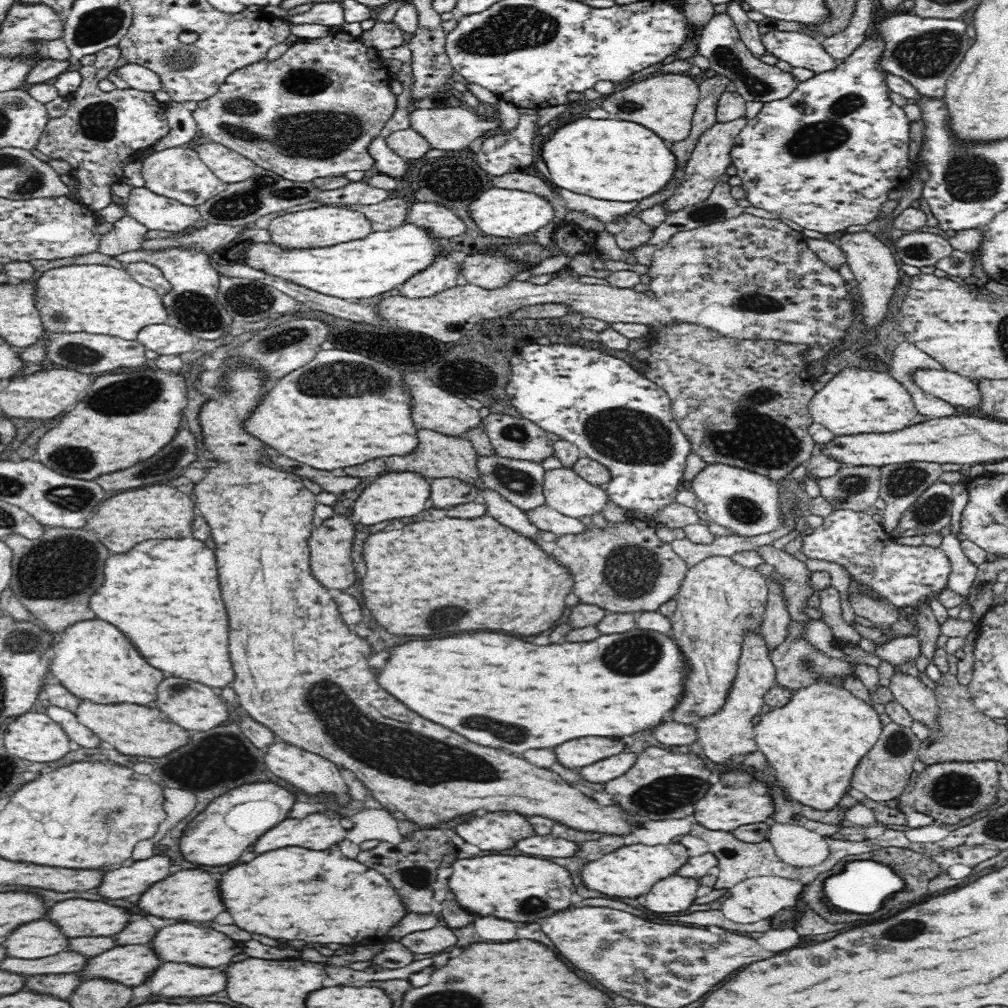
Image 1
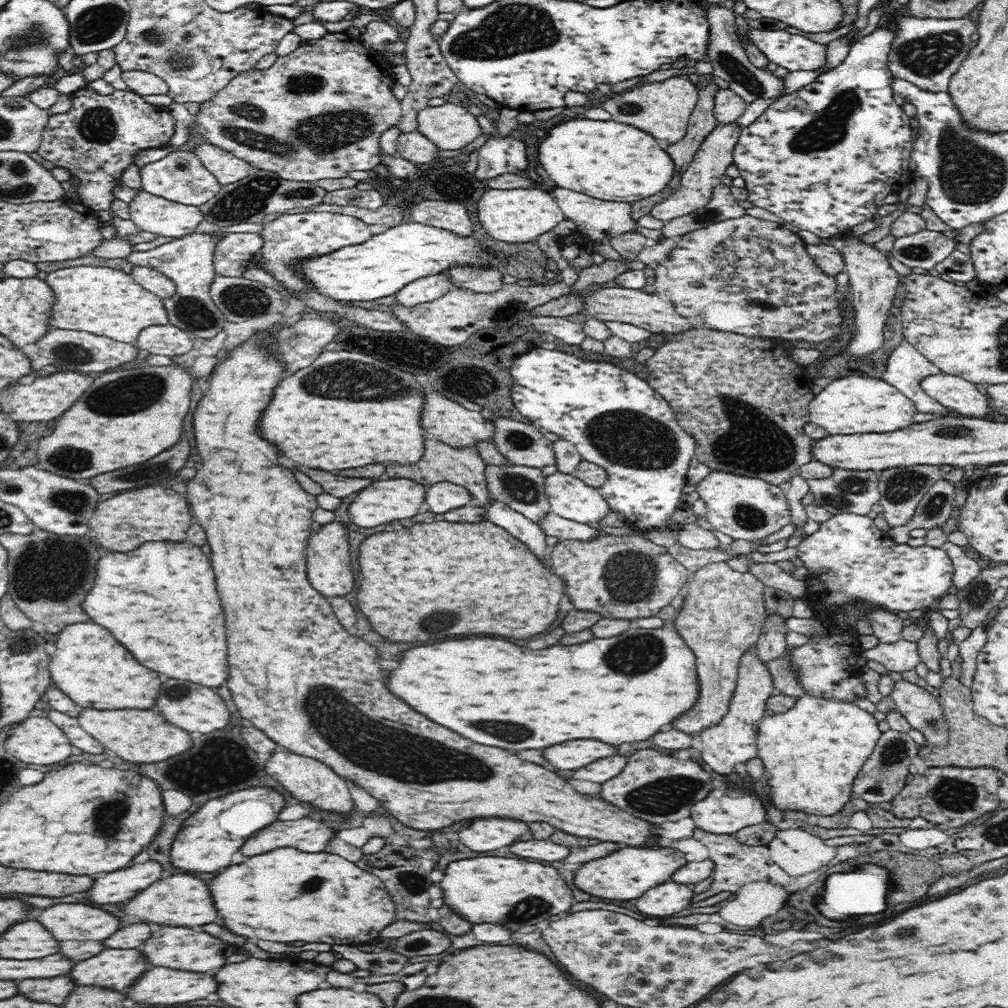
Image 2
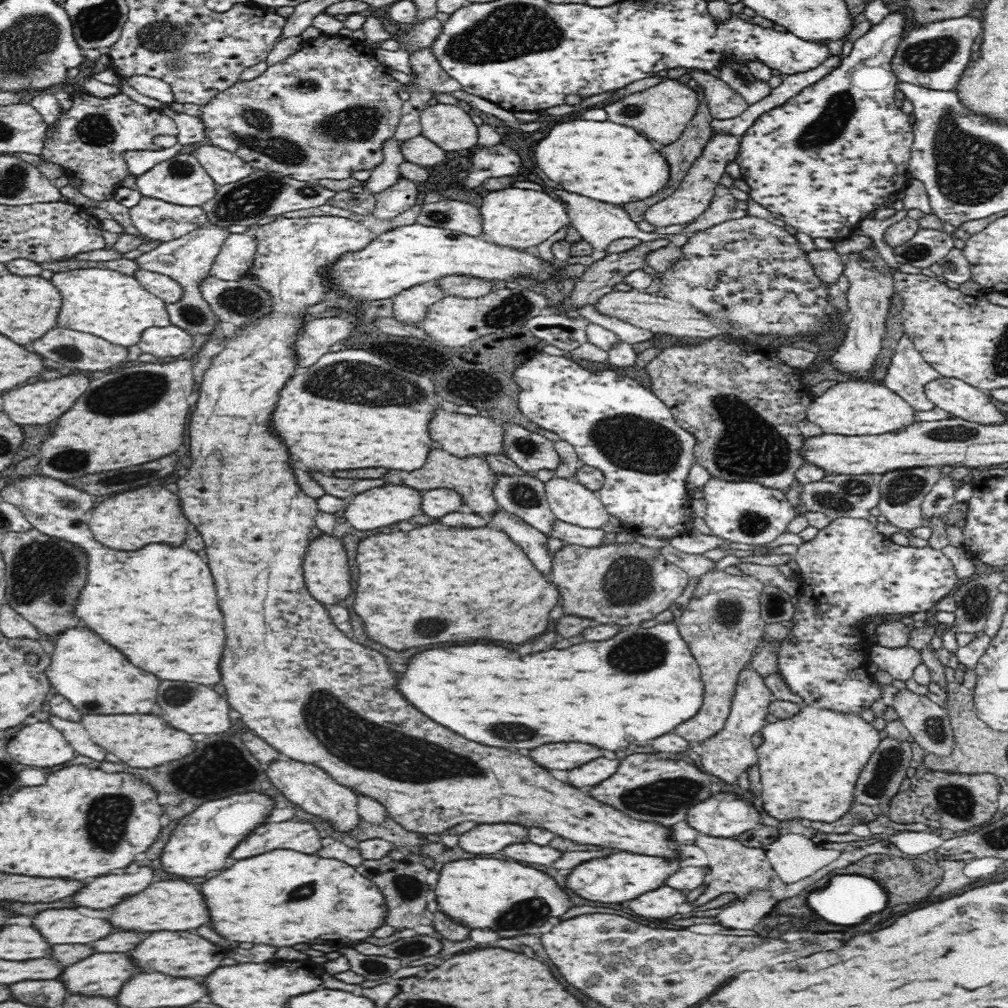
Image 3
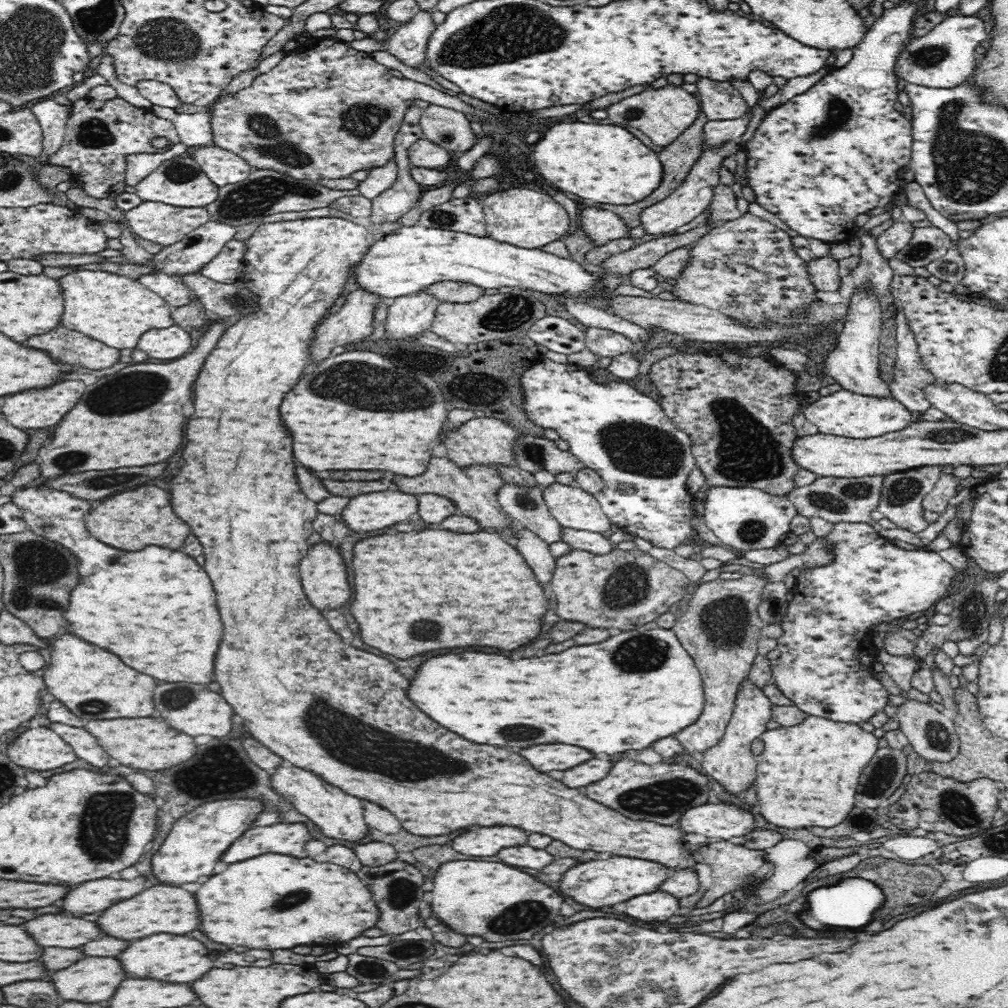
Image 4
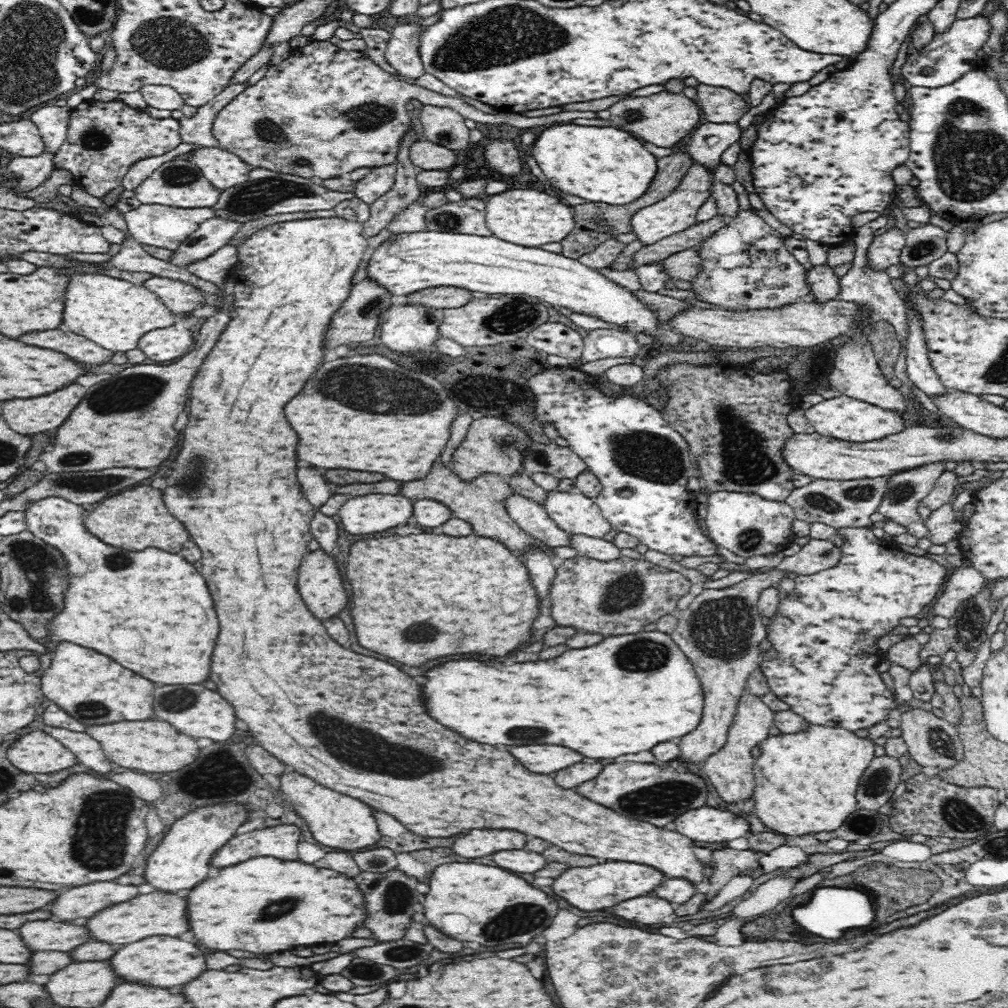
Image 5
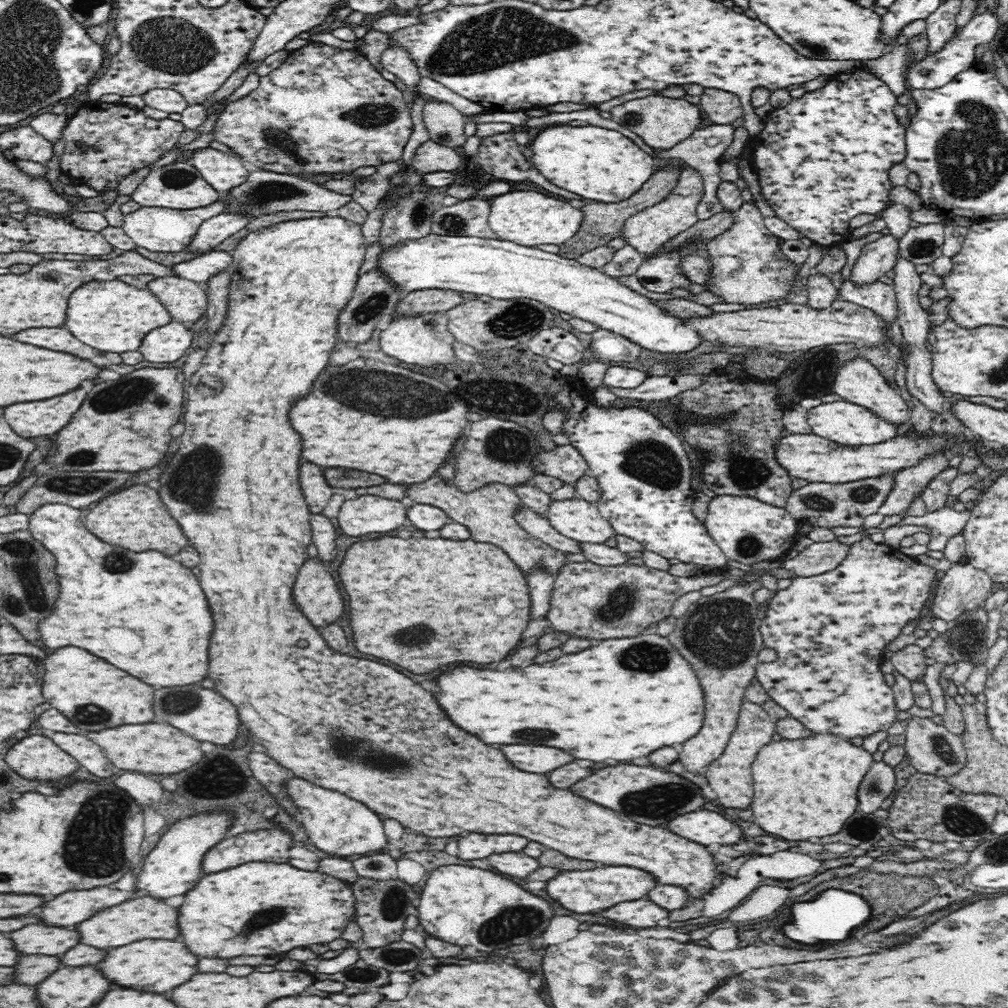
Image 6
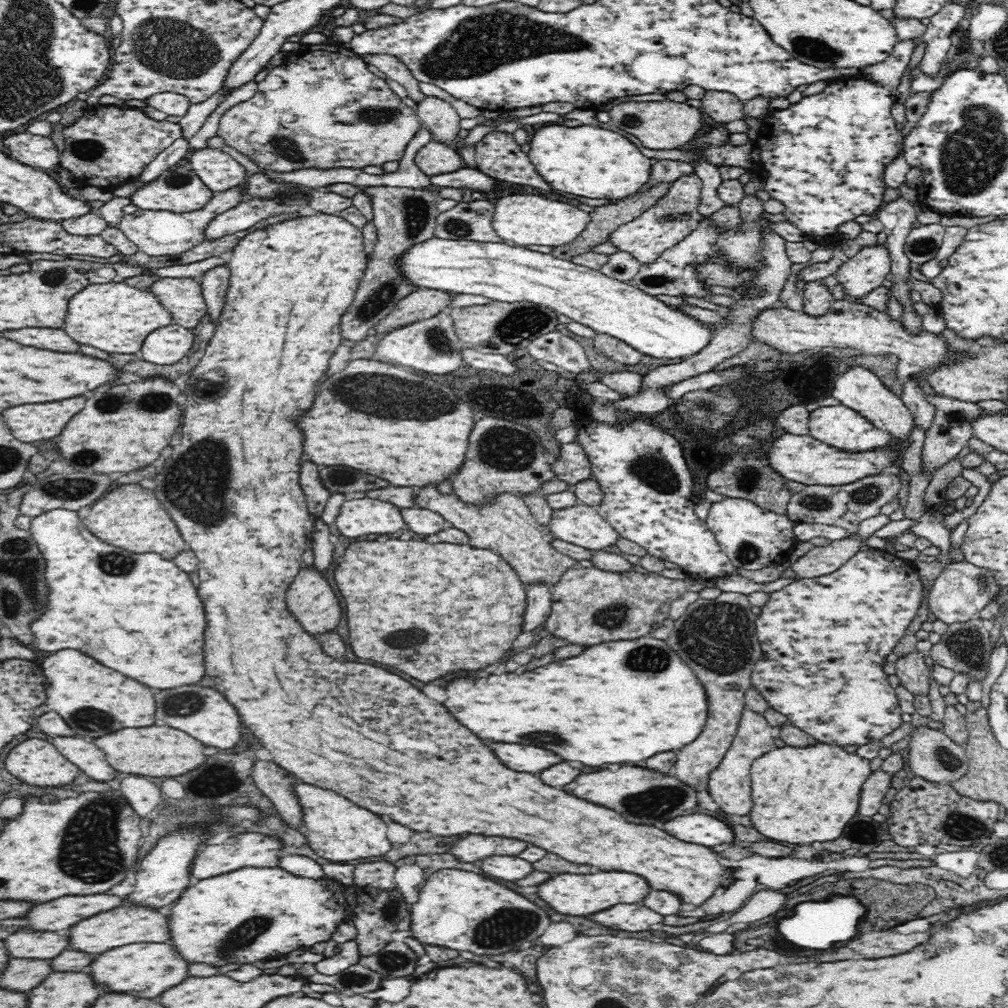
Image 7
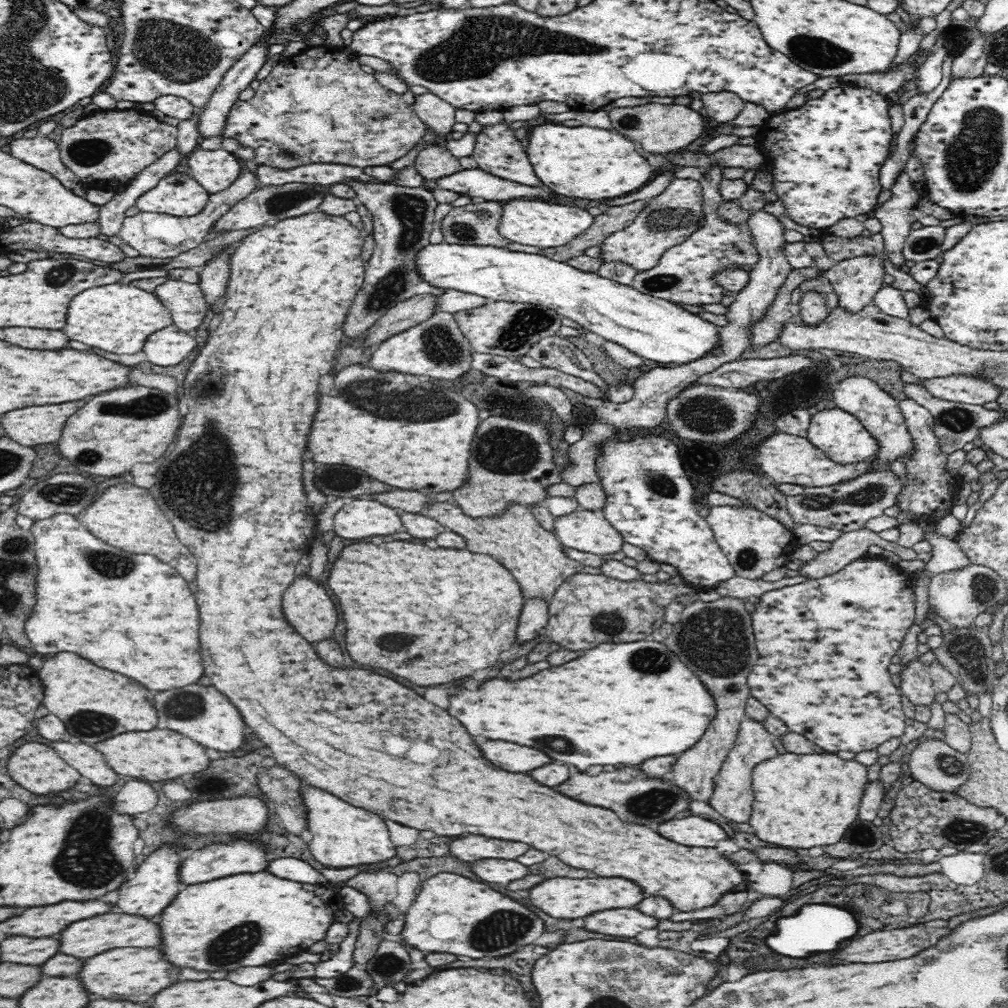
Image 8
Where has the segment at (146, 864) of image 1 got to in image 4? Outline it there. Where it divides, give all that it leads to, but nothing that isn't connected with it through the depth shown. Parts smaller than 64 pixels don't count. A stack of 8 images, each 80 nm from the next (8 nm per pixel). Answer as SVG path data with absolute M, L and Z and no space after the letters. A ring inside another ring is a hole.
M119 876L98 878L73 886L58 903L65 914L102 912L117 902L140 894L146 886L144 877L125 880Z

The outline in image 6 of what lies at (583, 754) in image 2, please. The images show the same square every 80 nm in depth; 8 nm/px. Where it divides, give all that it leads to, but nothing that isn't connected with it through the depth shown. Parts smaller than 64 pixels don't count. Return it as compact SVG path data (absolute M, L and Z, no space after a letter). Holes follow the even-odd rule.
M506 744L506 746L500 746L500 750L516 768L520 768L524 772L534 772L534 774L546 774L546 772L574 760L568 754L564 754L562 750L548 748L548 746L526 746L526 744L512 746L512 744Z

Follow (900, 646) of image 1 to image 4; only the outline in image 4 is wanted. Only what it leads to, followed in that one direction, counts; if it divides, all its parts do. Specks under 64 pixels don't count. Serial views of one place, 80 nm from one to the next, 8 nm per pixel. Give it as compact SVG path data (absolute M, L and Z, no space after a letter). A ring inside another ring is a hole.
M885 649L878 650L876 660L884 666L884 671L889 674L906 696L911 688L911 678L913 672L921 662L920 657L913 656L892 656Z

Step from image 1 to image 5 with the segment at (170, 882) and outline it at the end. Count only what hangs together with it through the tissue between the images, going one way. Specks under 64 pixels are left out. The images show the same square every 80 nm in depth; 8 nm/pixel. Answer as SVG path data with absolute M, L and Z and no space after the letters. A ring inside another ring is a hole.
M155 890L148 894L138 895L109 906L86 922L90 940L108 942L118 946L142 940L150 936L179 937L188 932L188 916L186 916L186 902L176 895L176 892Z

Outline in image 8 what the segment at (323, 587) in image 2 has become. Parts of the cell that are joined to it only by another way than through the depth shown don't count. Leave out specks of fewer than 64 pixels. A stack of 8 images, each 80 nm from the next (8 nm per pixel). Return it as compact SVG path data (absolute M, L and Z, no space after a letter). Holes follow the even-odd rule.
M301 572L283 598L284 616L302 638L315 645L332 636L338 610L322 586L308 580Z

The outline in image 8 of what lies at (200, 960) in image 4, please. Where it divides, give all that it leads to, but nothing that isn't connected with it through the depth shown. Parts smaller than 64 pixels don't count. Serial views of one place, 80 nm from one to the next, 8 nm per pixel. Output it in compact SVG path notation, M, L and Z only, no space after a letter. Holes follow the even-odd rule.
M159 946L148 948L120 948L96 954L96 958L87 958L76 975L89 996L98 996L106 1000L130 1000L130 1002L146 1002L160 990L178 982L180 968L168 964L160 954Z

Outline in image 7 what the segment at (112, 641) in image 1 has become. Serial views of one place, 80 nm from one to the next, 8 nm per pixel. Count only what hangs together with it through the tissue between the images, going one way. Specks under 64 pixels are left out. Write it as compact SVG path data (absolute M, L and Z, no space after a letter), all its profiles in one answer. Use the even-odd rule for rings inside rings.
M60 650L52 656L48 656L41 664L41 669L46 681L46 706L64 718L76 736L82 736L88 742L92 742L92 738L100 738L100 736L116 732L120 728L144 728L144 726L154 724L155 692L132 678L126 678L124 674L120 674L116 670L110 670L110 668L98 664L96 660L92 660L90 656L86 656L78 650Z

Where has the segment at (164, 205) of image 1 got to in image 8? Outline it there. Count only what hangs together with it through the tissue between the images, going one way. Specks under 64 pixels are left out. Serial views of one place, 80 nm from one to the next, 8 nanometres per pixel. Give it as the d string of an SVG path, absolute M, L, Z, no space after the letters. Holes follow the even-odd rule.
M241 165L240 174L237 176L237 179L226 190L210 194L204 210L199 214L192 217L178 217L140 211L135 216L125 218L118 236L123 242L132 246L134 250L138 250L140 256L155 259L174 258L183 252L196 248L196 246L202 243L204 236L209 233L210 228L224 214L227 214L228 210L231 210L237 202L246 198L246 195L249 195L258 186L256 173L248 171L244 165Z

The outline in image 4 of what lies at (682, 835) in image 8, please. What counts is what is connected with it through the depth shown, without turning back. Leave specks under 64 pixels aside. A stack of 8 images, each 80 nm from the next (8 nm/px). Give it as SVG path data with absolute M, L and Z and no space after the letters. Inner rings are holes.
M711 798L706 804L687 810L677 825L686 834L728 841L730 838L744 837L756 829L753 815L736 805Z

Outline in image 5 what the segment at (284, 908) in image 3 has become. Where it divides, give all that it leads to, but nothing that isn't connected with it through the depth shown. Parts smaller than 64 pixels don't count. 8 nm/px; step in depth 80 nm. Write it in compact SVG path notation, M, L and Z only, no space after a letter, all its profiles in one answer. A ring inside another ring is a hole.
M260 856L220 870L216 878L206 878L190 889L188 898L189 930L196 946L208 950L248 950L256 954L284 952L294 946L330 944L348 938L354 929L363 926L367 908L363 894L352 877L313 864Z

